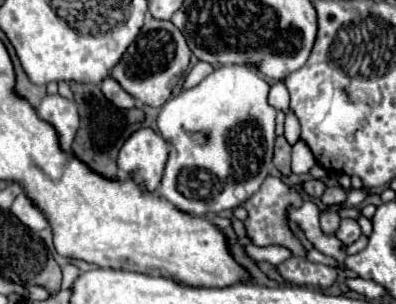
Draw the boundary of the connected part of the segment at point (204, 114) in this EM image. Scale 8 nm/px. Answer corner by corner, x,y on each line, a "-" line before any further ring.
231,64
215,68
207,78
189,90
165,102
157,118
157,130
169,146
169,160
157,196
171,202
181,212
203,216
205,212
223,212
241,206
263,184
269,174
275,145
275,108
269,106
269,82
255,66

